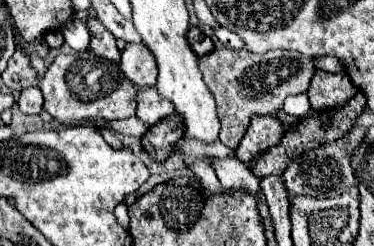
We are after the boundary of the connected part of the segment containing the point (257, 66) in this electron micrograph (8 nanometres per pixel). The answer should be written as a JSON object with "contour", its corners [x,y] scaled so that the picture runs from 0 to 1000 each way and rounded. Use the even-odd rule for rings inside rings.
{"contour":[[[572,199],[535,232],[535,289],[545,305],[545,337],[578,394],[583,476],[594,492],[588,573],[626,614],[668,508],[668,484],[679,467],[727,467],[754,435],[765,394],[824,370],[845,280],[834,240],[781,207],[717,207],[706,224],[684,224],[658,199]]]}

